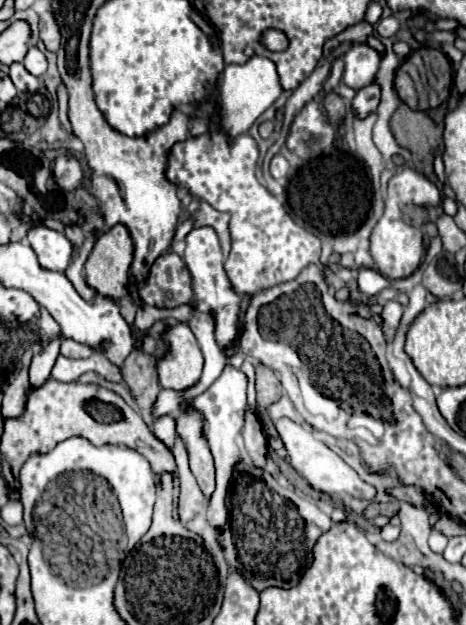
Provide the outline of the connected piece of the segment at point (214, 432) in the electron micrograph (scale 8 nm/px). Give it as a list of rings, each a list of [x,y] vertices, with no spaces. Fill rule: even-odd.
[[[226,365],[222,375],[202,395],[198,395],[192,401],[192,405],[206,419],[206,439],[208,439],[208,445],[210,445],[210,451],[212,451],[212,457],[214,457],[214,463],[216,463],[216,491],[212,493],[212,499],[210,499],[208,511],[206,511],[206,517],[208,517],[212,527],[220,527],[228,519],[224,499],[226,499],[228,483],[232,479],[232,471],[240,463],[240,451],[238,451],[238,445],[236,445],[236,435],[242,431],[242,425],[244,425],[246,387],[248,387],[248,377],[240,369]]]

